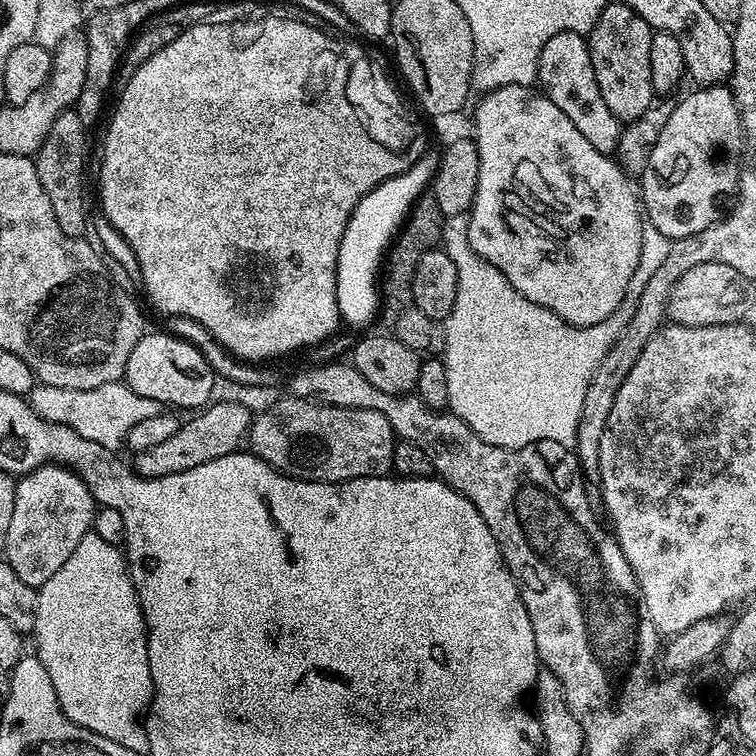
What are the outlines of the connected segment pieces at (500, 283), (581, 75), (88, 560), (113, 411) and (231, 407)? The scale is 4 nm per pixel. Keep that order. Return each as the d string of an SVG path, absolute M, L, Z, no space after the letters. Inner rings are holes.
M467 215L447 217L444 222L442 250L450 257L458 270L458 298L454 302L454 310L442 322L442 328L444 328L444 353L442 353L442 359L446 366L446 383L448 389L450 389L448 408L452 415L462 418L462 422L466 422L466 426L470 426L470 430L474 430L474 434L478 434L478 438L482 438L494 446L502 446L503 448L526 448L539 445L541 443L539 440L544 440L543 442L547 442L548 444L571 445L578 434L578 424L582 418L582 404L586 402L586 390L594 378L594 370L598 370L602 358L606 358L606 354L612 349L620 335L623 334L624 327L628 325L630 318L634 314L636 303L642 294L642 290L646 286L646 282L650 282L650 278L656 273L658 266L662 266L662 262L666 262L666 254L670 254L671 249L672 241L667 240L667 238L656 229L654 222L650 222L647 218L642 219L642 254L640 255L638 266L634 270L634 278L630 278L630 286L626 290L624 301L617 306L614 314L610 314L610 318L606 318L594 326L576 328L573 324L567 324L562 318L558 318L558 314L554 314L550 310L546 310L542 306L530 302L518 290L514 290L514 286L510 286L508 279L505 278L497 268L490 262L483 260L482 257L472 249L470 246L470 238L468 237Z
M581 33L554 34L554 38L550 38L550 42L546 42L546 46L542 46L536 75L539 91L548 96L550 102L554 102L554 106L558 106L558 110L562 110L562 114L566 114L566 118L570 118L570 122L574 122L574 126L578 126L582 138L586 138L586 142L590 142L590 146L594 146L594 150L605 154L617 151L622 133L622 121L614 114L610 114L610 106L606 106L606 102L602 98L602 90L598 90L598 78L594 78L594 66L590 62L588 42Z
M89 531L78 542L76 550L70 554L70 558L52 574L51 578L37 591L38 614L36 615L36 639L35 655L39 656L42 666L46 666L46 674L50 674L50 682L54 686L54 694L58 694L60 709L78 726L98 734L102 738L108 738L110 742L124 746L126 750L134 750L138 754L147 753L148 736L144 732L142 717L149 711L152 703L152 675L150 674L150 658L148 657L148 629L144 618L144 612L140 608L140 599L136 596L136 587L133 586L131 576L128 574L127 559L125 553L115 544L103 541L96 532Z
M117 382L106 386L94 386L94 390L66 390L62 386L46 386L40 384L30 393L32 409L51 424L61 424L82 438L90 438L90 442L98 442L98 446L116 450L127 441L134 425L146 418L154 418L154 414L162 411L162 406L150 398L142 398L134 394L127 383Z
M236 400L216 403L209 403L203 410L197 411L193 415L196 416L193 420L185 419L180 425L178 434L166 438L162 446L154 446L151 450L135 453L134 471L136 475L146 478L162 478L166 474L194 470L194 466L202 466L202 462L214 462L226 454L237 451L245 443L254 419L253 413L248 413L247 406L239 404Z

